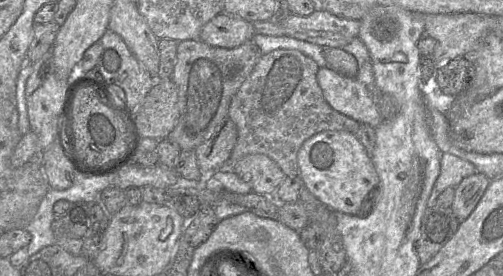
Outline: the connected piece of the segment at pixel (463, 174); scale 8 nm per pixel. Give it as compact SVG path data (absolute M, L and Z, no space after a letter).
M442 153L440 158L440 174L435 182L428 207L436 205L436 199L445 189L455 188L460 182L473 174L477 173L475 166L450 153Z

